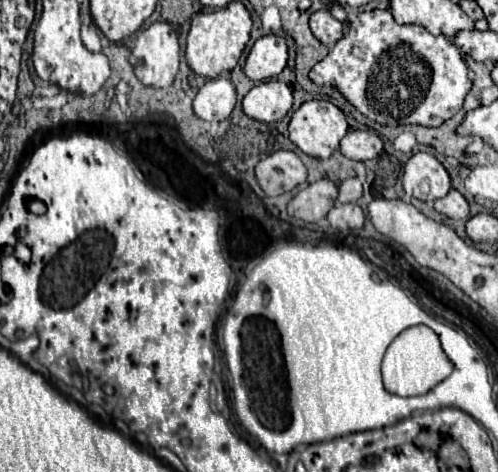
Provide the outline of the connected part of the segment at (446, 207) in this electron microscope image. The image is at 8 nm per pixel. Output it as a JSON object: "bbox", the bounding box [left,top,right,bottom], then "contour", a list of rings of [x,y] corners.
{"bbox":[435,188,469,220],"contour":[[[451,188],[447,196],[443,196],[435,202],[435,210],[449,218],[463,218],[463,220],[469,218],[469,204],[463,198],[463,194],[457,192],[455,188]]]}

